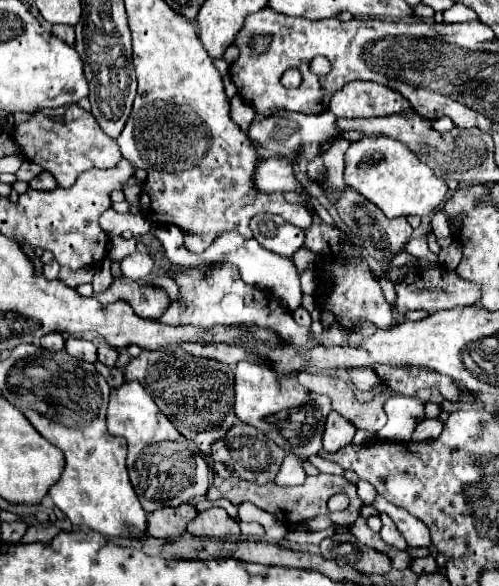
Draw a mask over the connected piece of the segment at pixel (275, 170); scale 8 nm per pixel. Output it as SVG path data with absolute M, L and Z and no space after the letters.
M283 157L279 159L261 159L255 167L253 173L253 189L257 193L281 193L281 191L297 191L297 193L305 193L305 187L301 187L301 183L295 181L293 177L293 169L291 163Z

